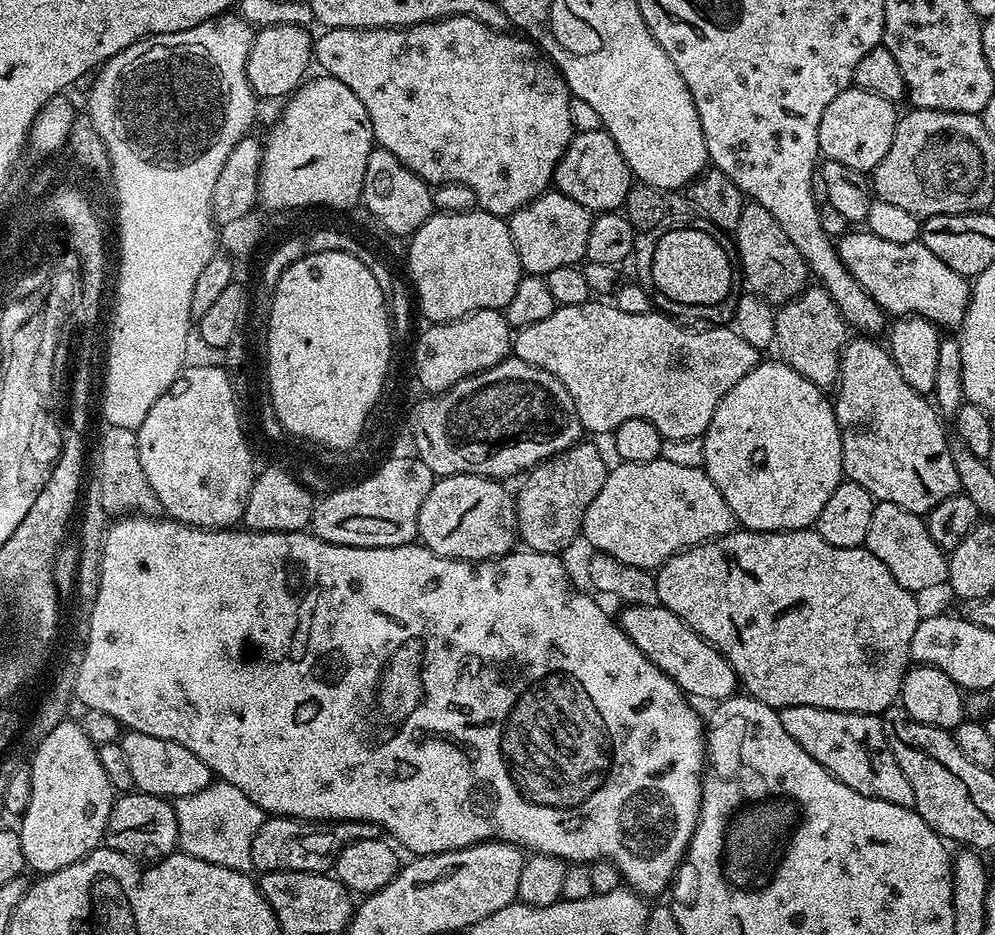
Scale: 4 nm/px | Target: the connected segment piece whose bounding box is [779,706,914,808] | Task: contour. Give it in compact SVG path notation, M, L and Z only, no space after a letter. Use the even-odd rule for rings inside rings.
M790 706L779 709L786 734L814 758L838 782L858 790L866 798L878 798L882 802L894 802L894 806L911 808L914 805L914 790L906 782L906 774L898 766L884 733L884 722L879 715L867 716L861 712L839 712L818 706Z

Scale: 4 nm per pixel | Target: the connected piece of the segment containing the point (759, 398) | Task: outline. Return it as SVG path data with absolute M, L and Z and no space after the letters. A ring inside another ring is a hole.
M773 358L773 360L766 361L765 364L764 361L757 363L756 368L750 370L750 374L746 374L746 378L742 378L742 382L738 382L738 386L734 386L734 390L727 392L718 402L718 410L714 410L714 418L710 418L710 426L702 437L704 442L703 469L714 482L714 486L718 486L722 498L726 498L726 506L730 506L736 523L741 529L750 532L797 532L799 528L811 529L815 525L816 519L822 514L822 506L826 506L830 494L834 494L834 490L838 490L838 486L845 479L842 438L836 421L836 409L833 401L829 397L827 400L824 396L827 395L822 389L814 386L814 382L802 378L802 374L798 374L798 370L794 370L779 358Z

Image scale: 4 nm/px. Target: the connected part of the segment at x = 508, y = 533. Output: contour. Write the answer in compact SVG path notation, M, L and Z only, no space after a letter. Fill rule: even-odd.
M474 474L439 477L433 483L422 510L418 510L416 534L419 543L434 554L451 560L497 560L518 544L516 502L499 480Z

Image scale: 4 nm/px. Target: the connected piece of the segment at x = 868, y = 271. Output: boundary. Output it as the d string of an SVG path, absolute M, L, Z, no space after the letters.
M849 230L839 237L840 261L889 317L921 316L941 330L959 329L972 297L969 277L958 274L919 242L886 242L874 233Z

